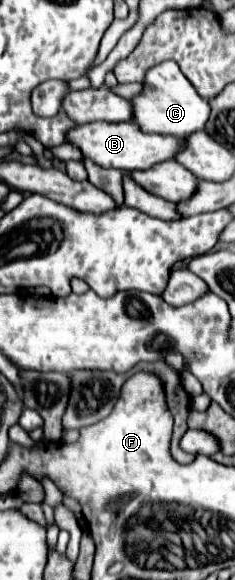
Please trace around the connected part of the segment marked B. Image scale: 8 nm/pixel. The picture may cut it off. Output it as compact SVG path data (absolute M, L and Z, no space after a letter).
M91 122L91 124L77 124L67 132L67 142L81 150L83 158L93 160L103 168L117 168L123 172L131 170L145 170L157 162L171 160L179 152L183 140L175 136L161 136L161 134L145 134L131 122Z

